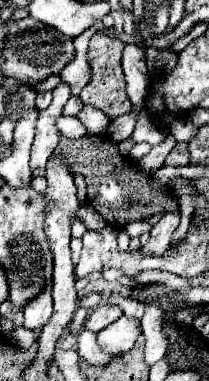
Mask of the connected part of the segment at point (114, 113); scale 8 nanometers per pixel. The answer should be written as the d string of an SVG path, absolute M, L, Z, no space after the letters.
M96 32L88 44L88 64L92 68L92 76L98 78L98 88L86 86L82 102L86 106L98 108L110 120L134 110L132 102L126 96L126 82L124 82L124 74L122 74L122 52L124 52L124 44L118 38L110 38L102 32Z

